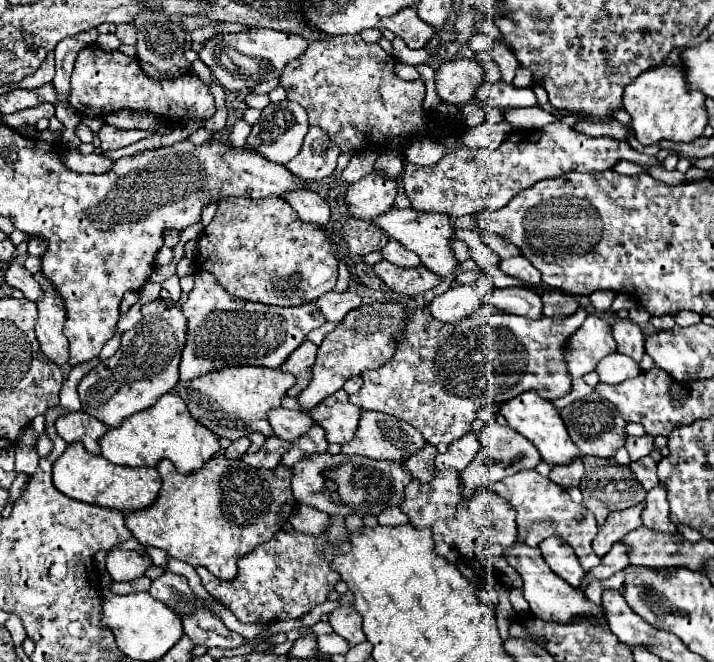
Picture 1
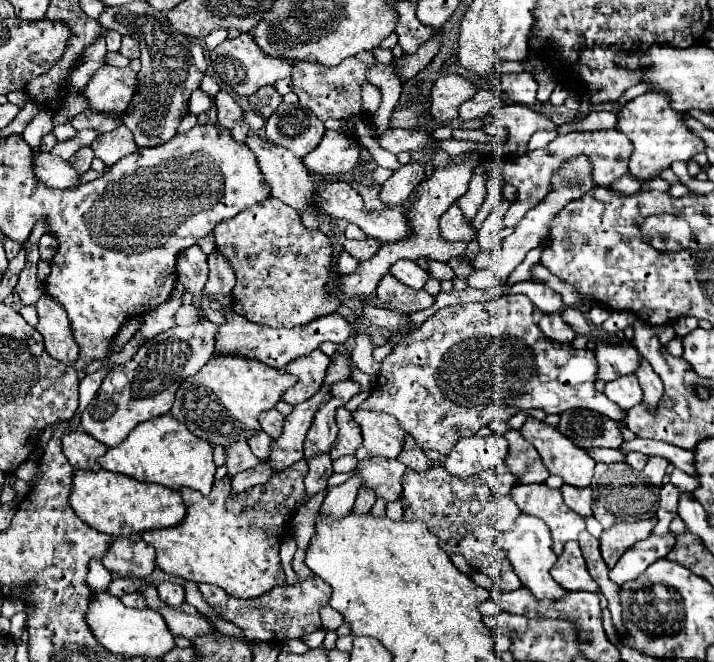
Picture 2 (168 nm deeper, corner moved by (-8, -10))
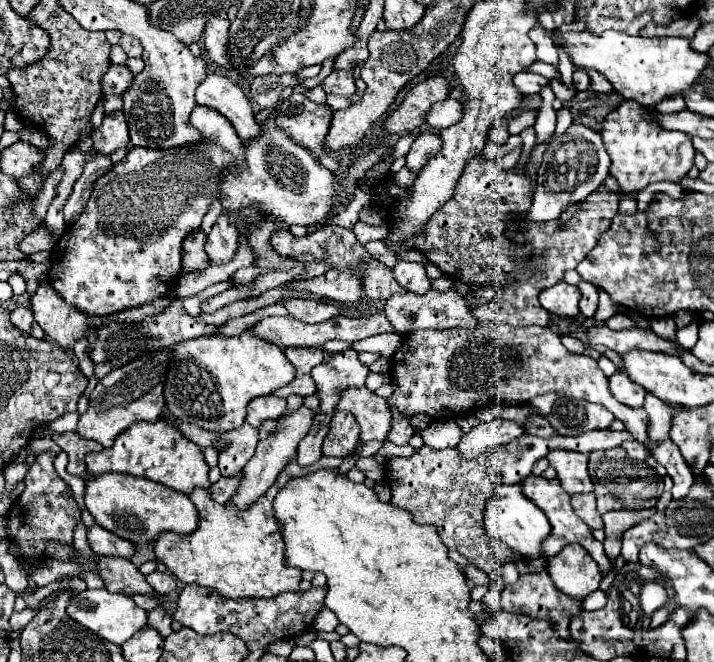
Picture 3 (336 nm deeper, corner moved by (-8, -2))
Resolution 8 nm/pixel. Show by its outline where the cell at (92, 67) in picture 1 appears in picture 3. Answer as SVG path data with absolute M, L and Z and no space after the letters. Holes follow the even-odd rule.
M110 65L106 75L102 77L102 93L104 95L122 95L132 83L130 69L126 65Z

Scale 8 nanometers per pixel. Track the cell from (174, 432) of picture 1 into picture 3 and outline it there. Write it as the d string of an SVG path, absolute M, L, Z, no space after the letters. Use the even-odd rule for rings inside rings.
M134 423L130 431L118 435L114 441L114 447L110 451L100 453L88 453L86 455L86 473L90 477L98 477L104 473L126 473L134 477L144 477L156 483L162 483L174 491L182 491L184 495L190 495L196 487L208 489L208 465L204 461L202 449L186 441L182 433L176 427L170 427L170 423Z

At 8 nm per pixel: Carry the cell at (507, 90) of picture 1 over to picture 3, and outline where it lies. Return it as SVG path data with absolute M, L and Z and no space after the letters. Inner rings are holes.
M444 99L440 103L434 103L430 111L426 113L426 123L434 129L446 129L462 119L462 103L454 99Z

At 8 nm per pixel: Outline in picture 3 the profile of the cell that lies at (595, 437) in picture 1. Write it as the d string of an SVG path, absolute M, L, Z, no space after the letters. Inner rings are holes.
M568 397L556 399L552 411L546 417L550 425L556 429L556 433L572 437L594 429L608 429L614 421L614 415L606 407Z

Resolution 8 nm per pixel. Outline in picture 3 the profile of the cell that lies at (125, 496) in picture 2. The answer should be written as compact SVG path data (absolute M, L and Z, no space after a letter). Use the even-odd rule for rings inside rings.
M100 475L98 479L88 479L86 481L86 507L92 513L92 517L96 519L98 525L102 525L104 529L116 533L118 537L144 547L152 541L158 539L160 533L164 531L172 531L176 535L190 535L194 533L194 529L198 527L198 511L194 507L194 503L190 501L188 495L182 495L178 491L170 491L168 487L162 487L150 479L138 479L138 477L130 477L130 475Z

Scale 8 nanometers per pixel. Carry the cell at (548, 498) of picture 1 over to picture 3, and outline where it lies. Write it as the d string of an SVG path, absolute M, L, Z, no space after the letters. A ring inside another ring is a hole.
M528 475L528 477L522 481L522 491L528 495L528 499L530 499L532 503L536 503L536 505L546 513L546 517L548 517L548 521L550 521L550 525L552 525L552 531L550 531L548 539L542 543L542 557L544 557L544 555L546 555L546 559L548 559L548 557L554 557L562 547L566 547L566 545L570 545L570 543L578 543L578 545L582 545L582 547L592 555L592 559L598 563L598 567L600 567L602 571L608 571L608 569L610 569L610 559L606 557L602 543L596 541L596 539L592 537L590 527L586 527L586 523L582 523L582 519L578 519L578 515L574 513L574 509L572 509L572 505L570 505L570 495L568 495L566 491L562 491L558 479L544 479L544 477Z

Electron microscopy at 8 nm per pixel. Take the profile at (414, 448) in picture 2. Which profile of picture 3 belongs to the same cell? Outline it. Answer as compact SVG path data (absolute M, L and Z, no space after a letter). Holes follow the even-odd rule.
M390 407L390 413L392 413L392 429L388 433L388 441L396 445L406 445L414 435L414 429L408 425L408 417L398 413L396 407Z

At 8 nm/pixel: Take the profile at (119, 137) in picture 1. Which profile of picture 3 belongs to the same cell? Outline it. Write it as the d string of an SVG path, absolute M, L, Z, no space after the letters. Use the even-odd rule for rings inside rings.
M114 111L114 113L106 115L102 125L98 127L98 131L94 129L90 137L92 137L94 147L102 155L110 155L120 147L128 147L130 137L128 137L128 125L126 125L122 111Z

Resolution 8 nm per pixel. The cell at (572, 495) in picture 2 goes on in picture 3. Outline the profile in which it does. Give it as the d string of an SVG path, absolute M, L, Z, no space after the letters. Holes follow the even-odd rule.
M594 493L588 495L574 495L572 497L572 507L576 511L576 515L590 527L590 529L602 529L602 517L596 511L596 497Z

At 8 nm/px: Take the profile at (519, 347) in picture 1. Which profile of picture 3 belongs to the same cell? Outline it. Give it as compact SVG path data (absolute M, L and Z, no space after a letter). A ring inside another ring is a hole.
M482 323L478 331L414 331L402 339L402 347L390 363L398 389L388 399L388 405L394 405L408 417L426 413L434 421L456 419L492 405L492 399L504 407L524 405L536 395L554 391L556 395L586 399L610 409L614 417L626 425L626 431L646 445L652 451L652 457L668 471L674 481L672 495L676 501L686 497L694 485L694 477L674 441L664 439L662 443L650 443L648 413L644 409L622 407L622 403L612 399L608 379L600 371L598 363L592 357L568 353L560 343L560 337L548 327L506 327L498 323Z

